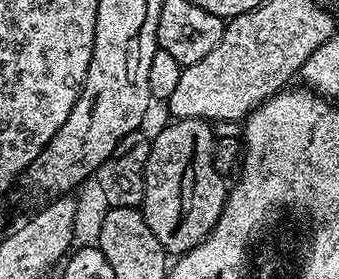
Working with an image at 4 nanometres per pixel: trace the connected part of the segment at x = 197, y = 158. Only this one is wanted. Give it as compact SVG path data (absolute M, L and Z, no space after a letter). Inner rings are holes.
M173 119L157 136L151 137L152 149L144 171L144 202L142 211L146 226L154 230L154 238L162 242L164 251L173 257L182 256L194 246L198 246L212 232L213 226L228 200L225 177L215 169L216 136L213 125L207 120Z

